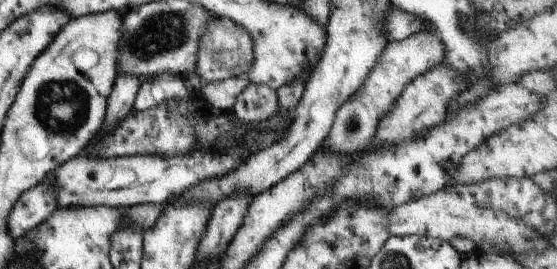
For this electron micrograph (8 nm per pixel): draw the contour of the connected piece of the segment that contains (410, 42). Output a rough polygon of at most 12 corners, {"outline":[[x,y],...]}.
{"outline":[[435,30],[386,44],[319,149],[363,150],[401,88],[442,64]]}

